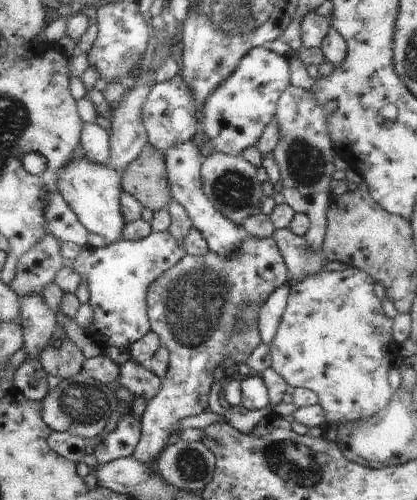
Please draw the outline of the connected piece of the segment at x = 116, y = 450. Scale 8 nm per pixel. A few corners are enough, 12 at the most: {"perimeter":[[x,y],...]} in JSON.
{"perimeter":[[123,415],[94,448],[99,463],[132,457],[142,420]]}

